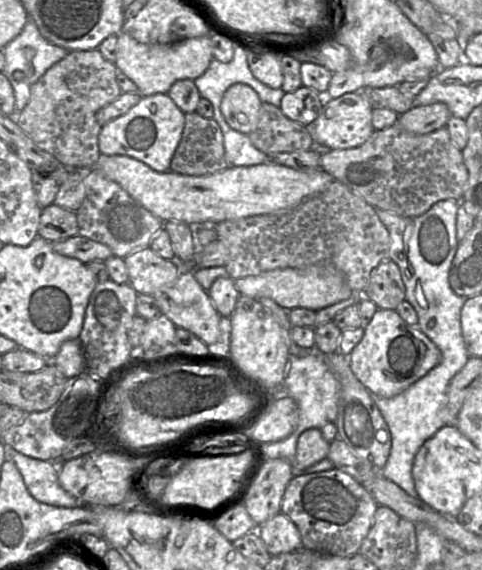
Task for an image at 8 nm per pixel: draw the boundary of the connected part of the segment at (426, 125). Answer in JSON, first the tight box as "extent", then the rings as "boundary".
{"extent":[397,102,451,135],"boundary":[[[438,102],[412,107],[399,114],[397,123],[409,133],[422,135],[444,127],[451,116],[447,105]]]}

